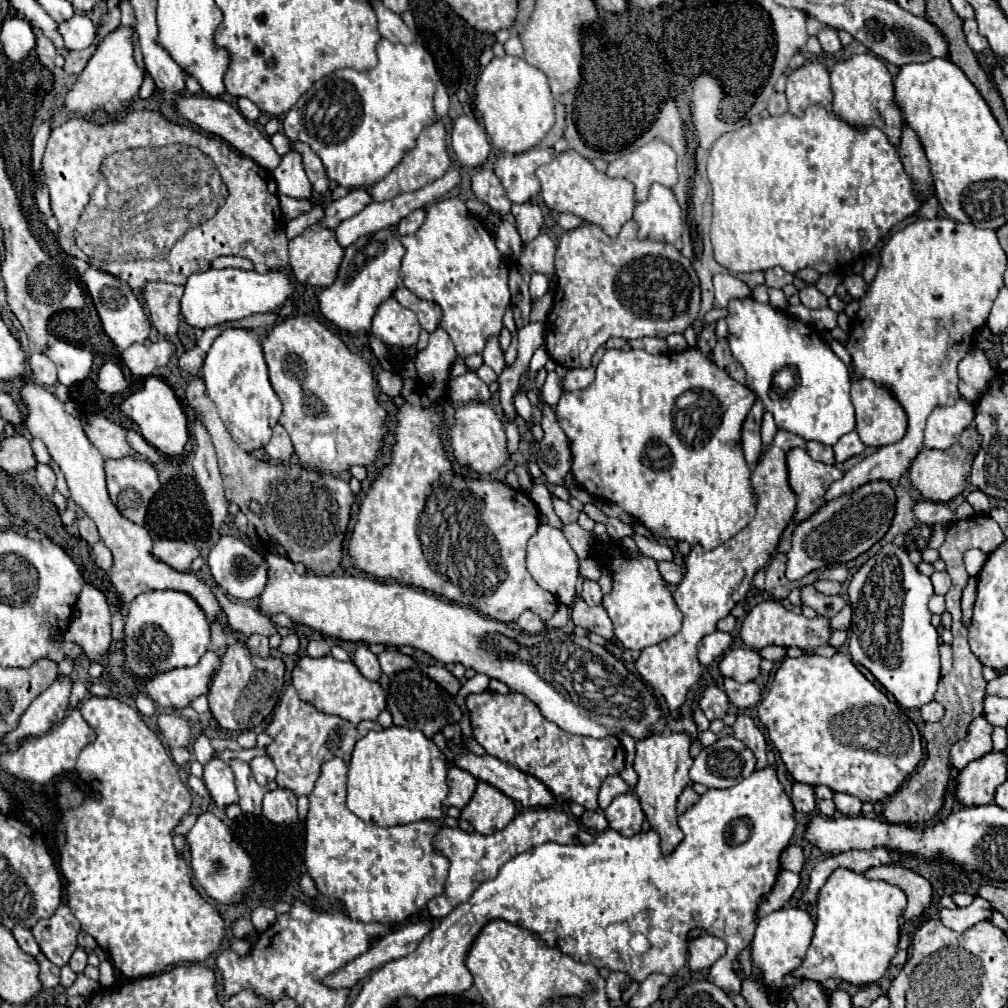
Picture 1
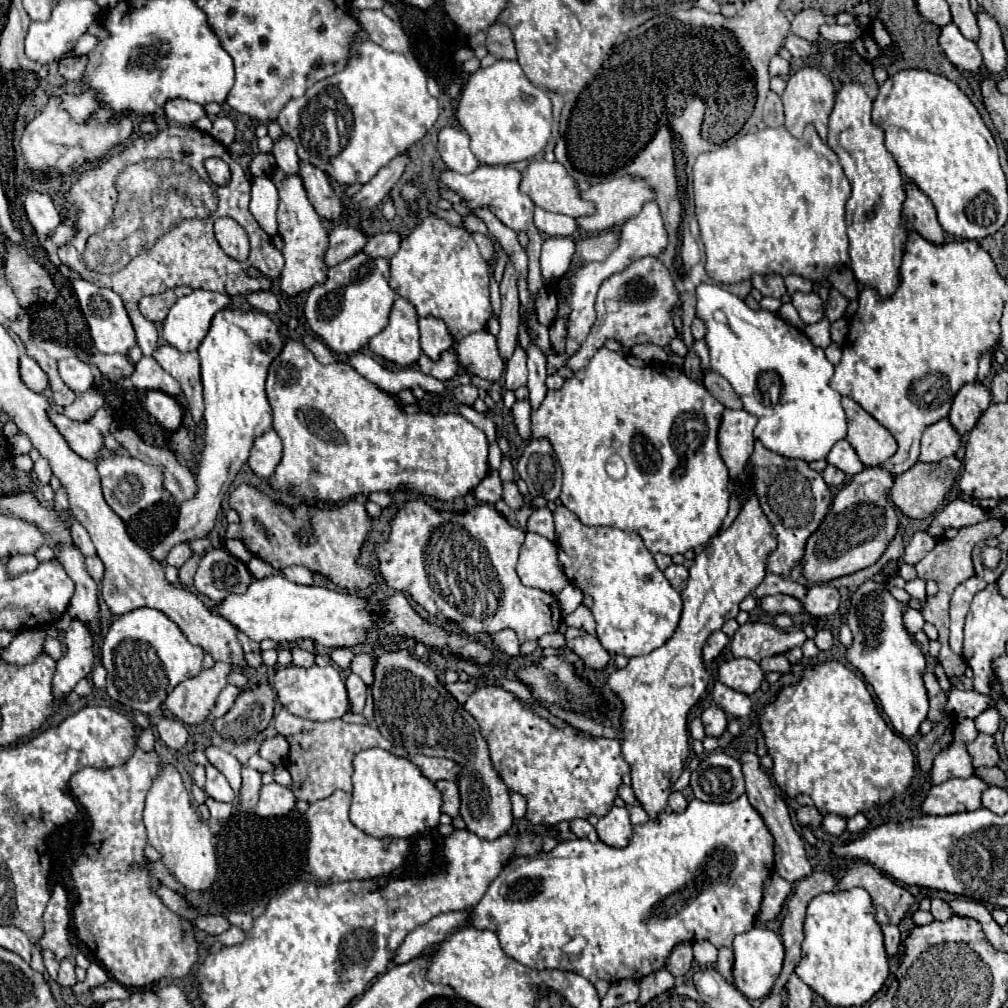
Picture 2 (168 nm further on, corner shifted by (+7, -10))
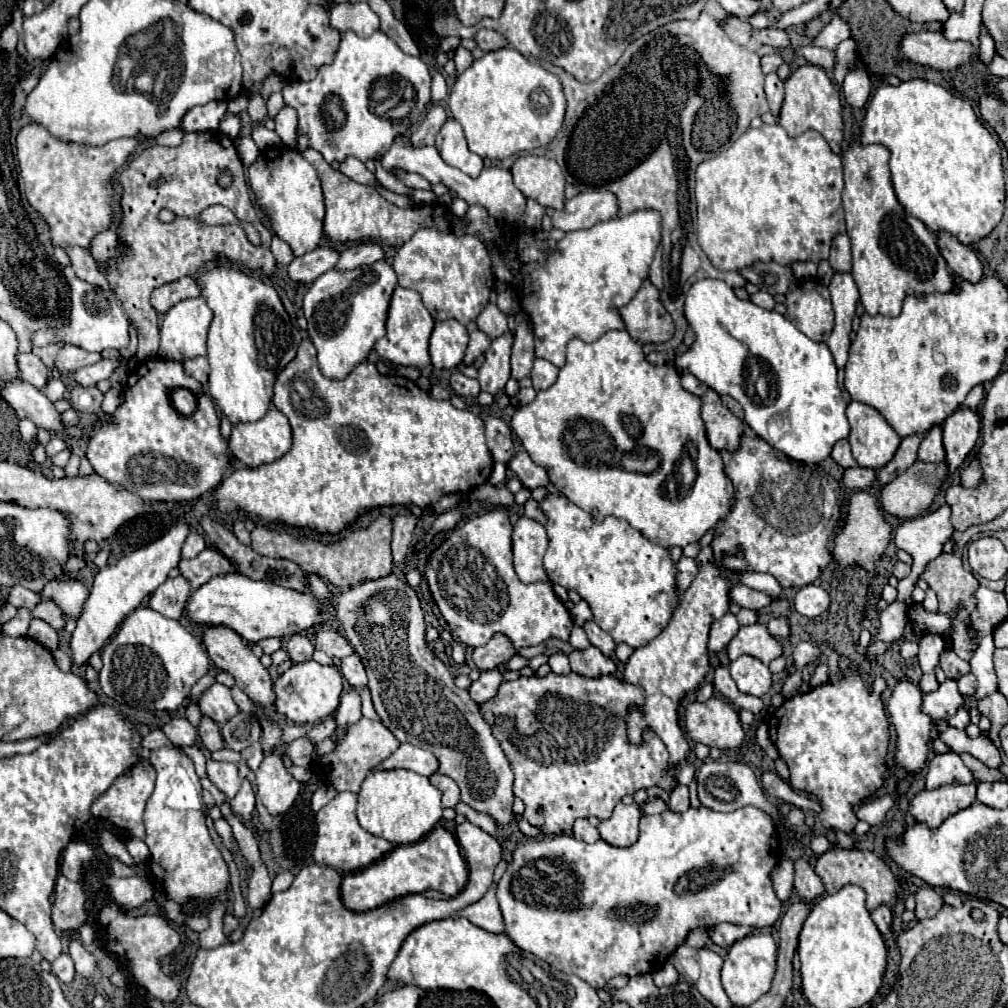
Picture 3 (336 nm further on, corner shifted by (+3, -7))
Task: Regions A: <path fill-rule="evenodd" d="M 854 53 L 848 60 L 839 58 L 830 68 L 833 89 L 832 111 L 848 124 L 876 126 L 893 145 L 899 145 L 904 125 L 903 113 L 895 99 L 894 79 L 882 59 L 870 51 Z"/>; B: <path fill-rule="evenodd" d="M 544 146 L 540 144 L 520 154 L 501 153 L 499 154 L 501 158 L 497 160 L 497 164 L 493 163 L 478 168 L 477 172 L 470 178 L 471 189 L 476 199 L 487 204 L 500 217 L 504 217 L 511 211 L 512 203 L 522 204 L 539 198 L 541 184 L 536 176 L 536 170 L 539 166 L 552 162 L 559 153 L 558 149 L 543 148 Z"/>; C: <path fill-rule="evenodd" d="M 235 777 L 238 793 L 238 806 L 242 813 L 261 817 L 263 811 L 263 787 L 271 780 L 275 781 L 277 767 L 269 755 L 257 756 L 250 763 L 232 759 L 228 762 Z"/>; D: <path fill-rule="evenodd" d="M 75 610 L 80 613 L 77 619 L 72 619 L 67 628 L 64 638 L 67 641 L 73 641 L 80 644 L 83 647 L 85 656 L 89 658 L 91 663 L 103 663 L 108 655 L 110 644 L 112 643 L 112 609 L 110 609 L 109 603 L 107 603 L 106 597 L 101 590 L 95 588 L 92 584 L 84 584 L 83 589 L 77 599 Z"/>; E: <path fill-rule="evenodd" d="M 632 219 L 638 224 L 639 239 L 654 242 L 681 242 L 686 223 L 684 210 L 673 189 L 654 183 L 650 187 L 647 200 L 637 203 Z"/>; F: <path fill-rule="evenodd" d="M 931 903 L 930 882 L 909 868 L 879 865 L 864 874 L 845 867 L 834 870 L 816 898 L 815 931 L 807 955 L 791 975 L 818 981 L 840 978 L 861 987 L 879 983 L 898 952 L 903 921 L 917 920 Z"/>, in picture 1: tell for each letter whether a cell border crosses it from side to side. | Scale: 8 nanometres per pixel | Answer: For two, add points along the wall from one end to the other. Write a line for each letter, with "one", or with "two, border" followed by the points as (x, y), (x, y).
A: one
B: two, border (491, 165), (502, 184), (511, 203)
C: two, border (250, 763), (249, 768), (252, 776), (262, 787)
D: one
E: one
F: two, border (863, 874), (892, 883), (904, 893), (907, 901), (902, 910), (904, 920)

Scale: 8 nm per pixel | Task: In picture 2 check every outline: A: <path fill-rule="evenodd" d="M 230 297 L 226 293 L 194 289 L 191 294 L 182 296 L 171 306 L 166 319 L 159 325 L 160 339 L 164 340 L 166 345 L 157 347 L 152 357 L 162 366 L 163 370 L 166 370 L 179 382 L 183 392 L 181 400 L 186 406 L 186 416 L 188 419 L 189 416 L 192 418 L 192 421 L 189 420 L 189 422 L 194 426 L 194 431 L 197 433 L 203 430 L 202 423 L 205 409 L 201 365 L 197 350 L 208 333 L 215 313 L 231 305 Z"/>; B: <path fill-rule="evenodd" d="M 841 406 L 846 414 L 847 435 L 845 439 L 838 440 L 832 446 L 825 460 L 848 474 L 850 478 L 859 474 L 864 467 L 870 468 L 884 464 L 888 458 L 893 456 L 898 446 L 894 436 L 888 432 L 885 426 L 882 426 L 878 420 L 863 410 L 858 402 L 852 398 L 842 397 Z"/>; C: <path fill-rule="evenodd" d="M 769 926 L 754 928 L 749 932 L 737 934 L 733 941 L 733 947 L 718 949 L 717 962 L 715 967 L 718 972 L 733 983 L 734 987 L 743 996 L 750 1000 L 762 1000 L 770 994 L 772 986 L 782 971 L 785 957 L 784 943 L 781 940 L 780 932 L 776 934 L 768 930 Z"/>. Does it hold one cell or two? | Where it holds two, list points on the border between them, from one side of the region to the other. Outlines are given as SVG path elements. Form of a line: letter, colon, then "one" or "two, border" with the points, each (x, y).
A: two, border (166, 344), (172, 345), (180, 351), (196, 351)
B: two, border (844, 439), (850, 444), (857, 458), (864, 466)
C: two, border (733, 947), (733, 965), (731, 967), (733, 982)

